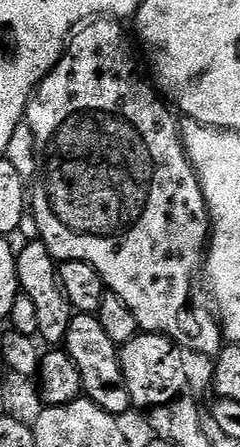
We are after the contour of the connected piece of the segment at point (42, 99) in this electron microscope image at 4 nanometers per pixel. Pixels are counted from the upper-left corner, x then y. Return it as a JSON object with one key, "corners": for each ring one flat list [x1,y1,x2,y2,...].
{"corners":[[98,17,87,22,81,29,75,30,66,44,62,59,50,70,48,77,44,77,44,81,36,88,34,96,30,98,30,104,26,107,24,122,32,129,34,153,38,156,38,176,32,187,32,223,34,219,35,225,38,226,37,238,54,254,55,260,84,261,92,265,92,269,100,273,107,292,120,297,120,301,124,301,124,305,132,309,132,317,136,317,139,328,145,334,166,335,187,352,195,351,198,355,214,357,224,346,221,322,211,312,210,316,202,307,190,307,190,302,194,299,194,278,197,275,199,278,203,270,210,242,212,222,210,210,206,204,198,174,194,172,194,166,190,164,190,159,186,156,179,120,174,120,175,112,163,102,159,92,152,86,151,80,147,76,146,80,138,72,138,63,134,60,130,39,126,36,125,29,118,23,121,22,114,17]]}

